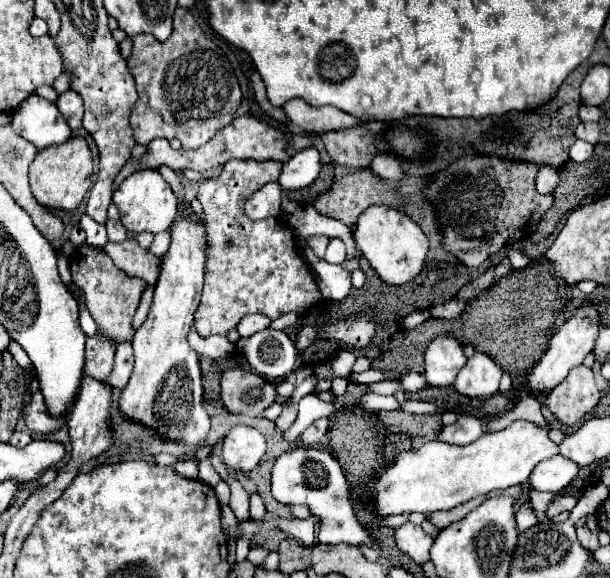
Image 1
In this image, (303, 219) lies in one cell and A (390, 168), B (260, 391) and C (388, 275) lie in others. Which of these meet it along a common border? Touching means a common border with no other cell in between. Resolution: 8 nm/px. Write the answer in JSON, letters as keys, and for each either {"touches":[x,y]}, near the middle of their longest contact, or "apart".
{"A":"apart","B":"apart","C":{"touches":[353,238]}}

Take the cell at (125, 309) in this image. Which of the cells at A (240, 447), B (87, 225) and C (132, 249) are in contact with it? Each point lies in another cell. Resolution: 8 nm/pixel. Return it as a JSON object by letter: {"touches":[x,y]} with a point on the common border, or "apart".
{"A":"apart","B":{"touches":[93,246]},"C":{"touches":[122,269]}}

